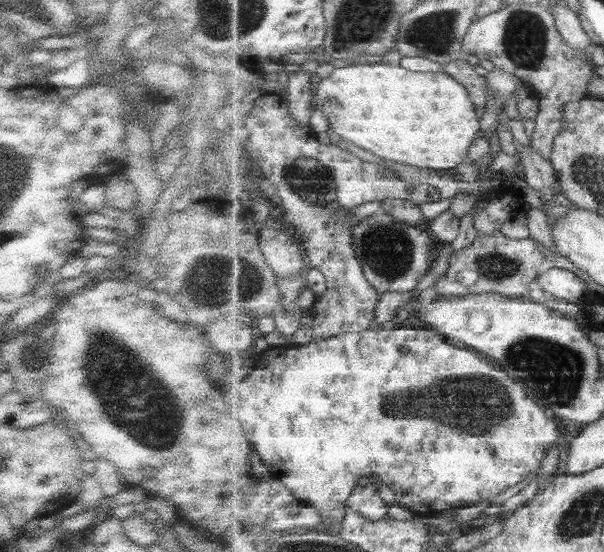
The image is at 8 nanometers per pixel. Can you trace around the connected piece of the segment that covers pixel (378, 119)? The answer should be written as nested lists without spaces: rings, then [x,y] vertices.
[[[386,62],[380,63],[363,63],[356,65],[348,65],[346,67],[338,67],[332,76],[325,79],[319,79],[315,85],[317,107],[322,109],[325,118],[330,122],[331,129],[339,134],[345,142],[355,144],[370,153],[377,155],[380,159],[394,160],[396,162],[430,169],[434,171],[448,171],[460,166],[462,162],[468,161],[470,156],[470,148],[474,144],[474,140],[478,138],[480,129],[483,128],[483,122],[478,116],[478,108],[474,104],[471,92],[456,78],[444,72],[412,72],[404,68],[401,64],[391,64]]]

